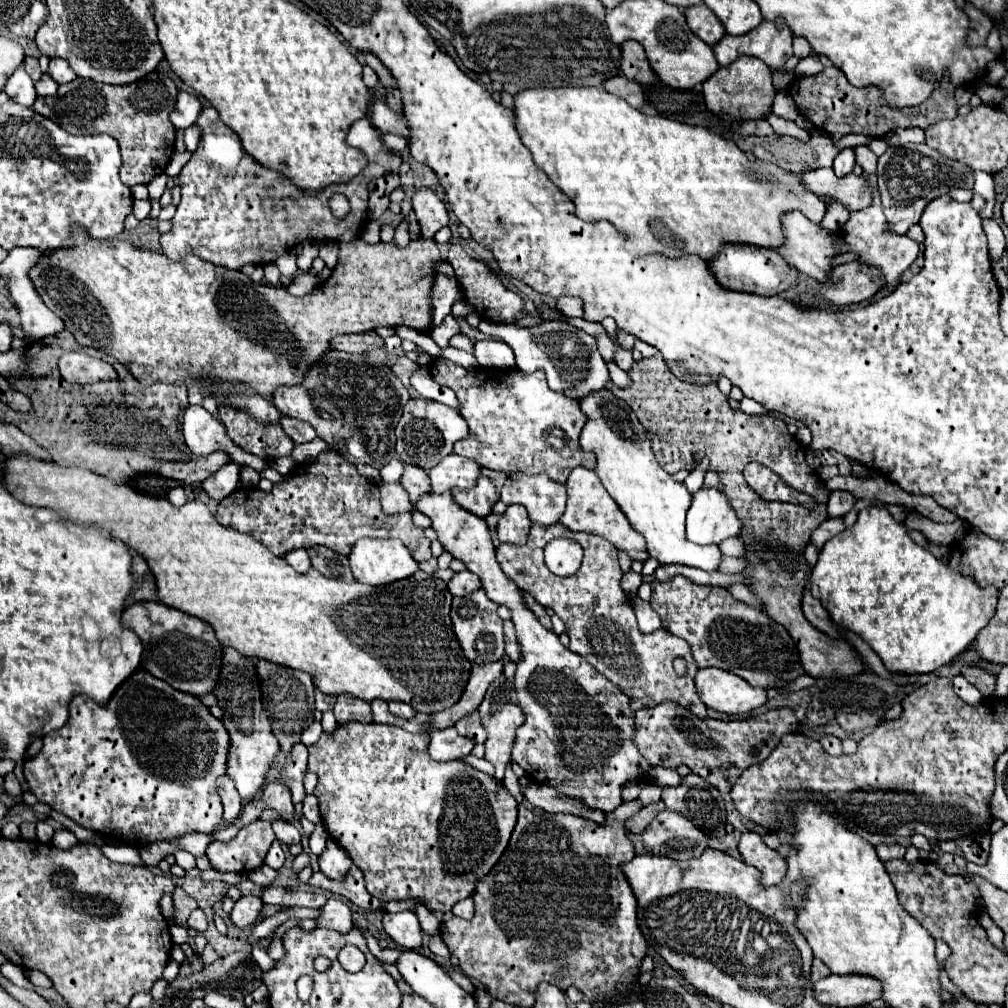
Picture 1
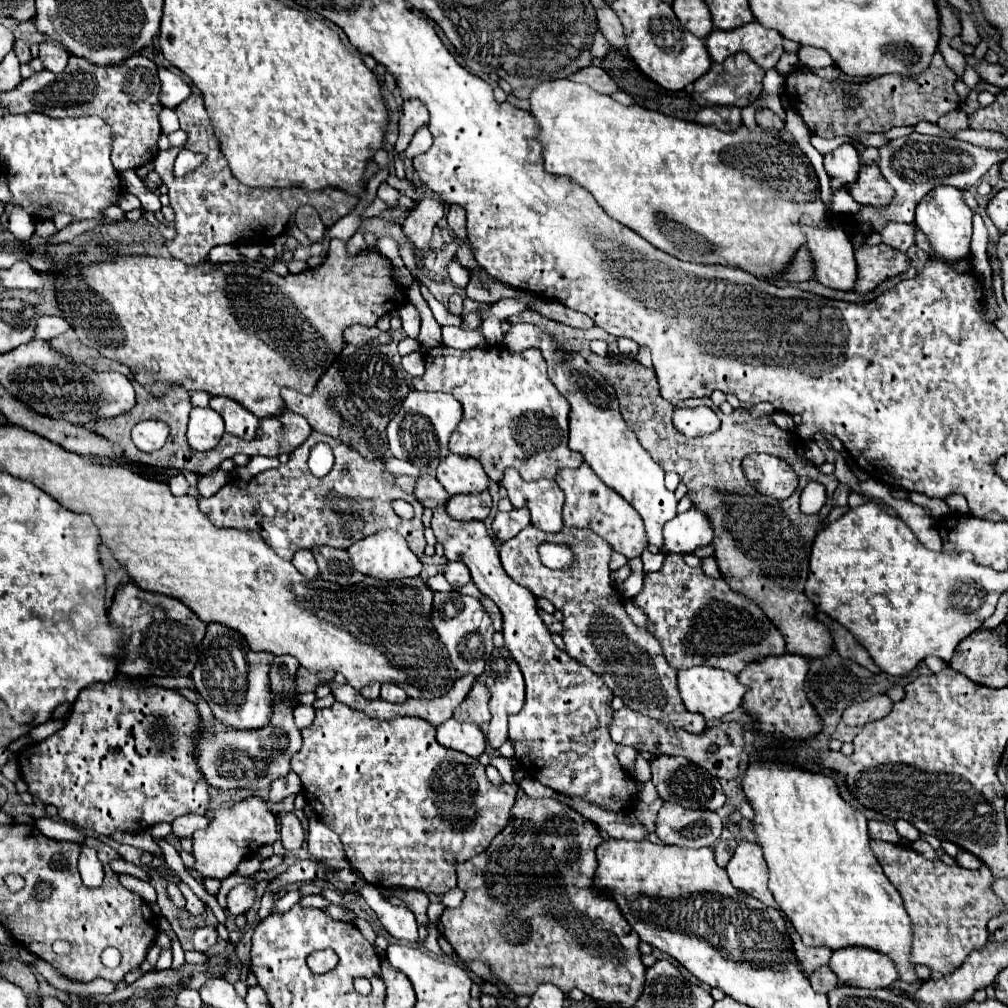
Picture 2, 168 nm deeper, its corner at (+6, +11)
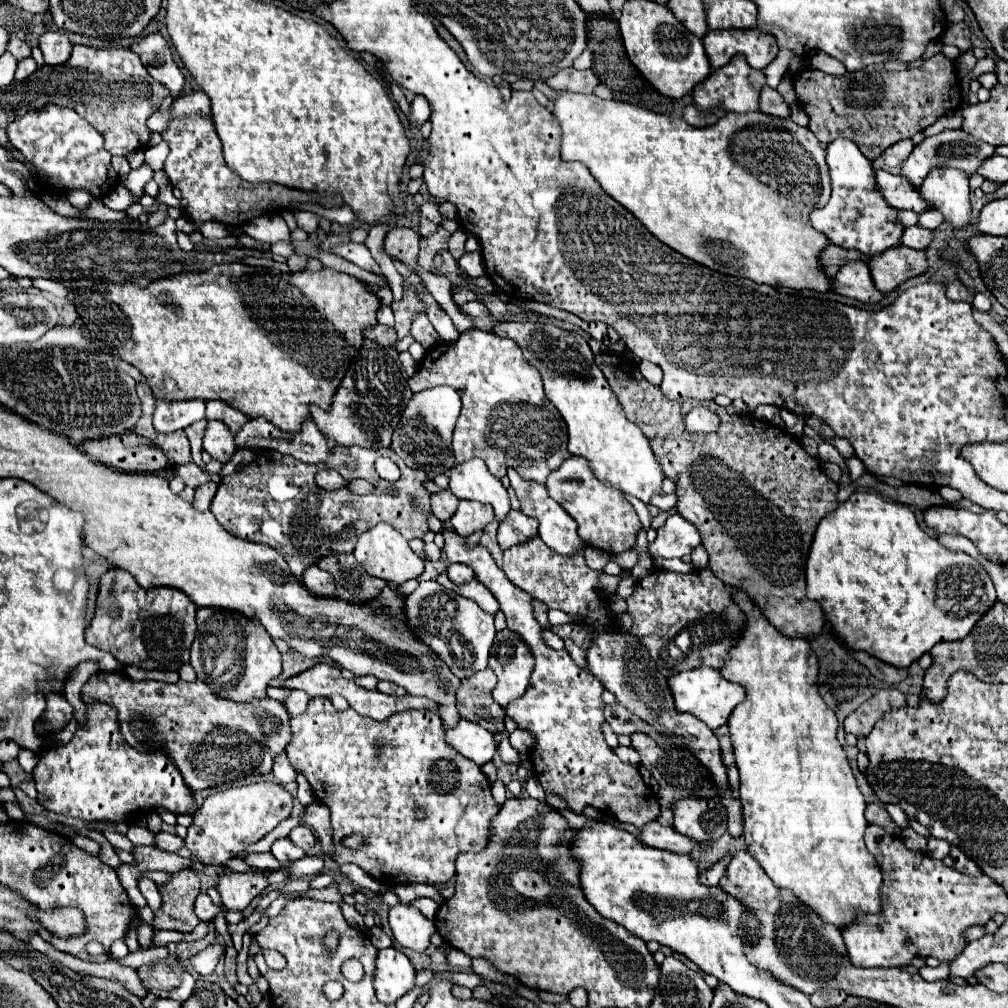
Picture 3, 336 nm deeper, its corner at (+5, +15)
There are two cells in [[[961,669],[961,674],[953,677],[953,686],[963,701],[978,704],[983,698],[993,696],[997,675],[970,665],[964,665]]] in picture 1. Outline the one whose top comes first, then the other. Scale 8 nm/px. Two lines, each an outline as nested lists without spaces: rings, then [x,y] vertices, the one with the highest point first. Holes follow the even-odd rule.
[[[964,665],[961,669],[961,675],[982,693],[983,698],[993,696],[997,675],[990,671],[984,671],[984,669],[978,669],[978,667],[971,667],[970,665]]]
[[[961,674],[953,677],[953,686],[955,692],[968,704],[978,704],[983,699],[982,693]]]

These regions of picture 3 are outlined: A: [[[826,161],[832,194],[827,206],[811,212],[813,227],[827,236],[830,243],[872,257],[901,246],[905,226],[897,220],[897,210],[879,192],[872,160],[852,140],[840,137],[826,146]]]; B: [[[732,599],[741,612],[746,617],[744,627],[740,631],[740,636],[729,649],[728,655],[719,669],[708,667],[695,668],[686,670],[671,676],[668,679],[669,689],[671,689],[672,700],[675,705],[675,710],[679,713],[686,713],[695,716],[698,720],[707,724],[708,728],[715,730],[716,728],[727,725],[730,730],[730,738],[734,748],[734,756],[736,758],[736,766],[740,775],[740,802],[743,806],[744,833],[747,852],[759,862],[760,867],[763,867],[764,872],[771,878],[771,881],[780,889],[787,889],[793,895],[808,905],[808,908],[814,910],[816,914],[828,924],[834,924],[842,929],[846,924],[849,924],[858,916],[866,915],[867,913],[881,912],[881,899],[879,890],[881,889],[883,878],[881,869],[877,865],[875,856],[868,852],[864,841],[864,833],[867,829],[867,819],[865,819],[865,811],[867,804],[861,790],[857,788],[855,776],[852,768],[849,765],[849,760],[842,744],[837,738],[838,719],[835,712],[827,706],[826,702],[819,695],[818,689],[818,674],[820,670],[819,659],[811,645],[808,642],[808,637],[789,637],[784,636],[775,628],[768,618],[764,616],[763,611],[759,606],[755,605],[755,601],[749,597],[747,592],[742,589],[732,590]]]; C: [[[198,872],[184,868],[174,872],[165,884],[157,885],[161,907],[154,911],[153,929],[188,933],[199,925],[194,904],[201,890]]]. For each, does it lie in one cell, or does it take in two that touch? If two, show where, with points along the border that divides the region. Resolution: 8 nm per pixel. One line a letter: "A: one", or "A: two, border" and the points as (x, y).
A: one
B: two, border (718, 669), (724, 679), (738, 683), (744, 690), (744, 698), (733, 709), (727, 724)
C: one

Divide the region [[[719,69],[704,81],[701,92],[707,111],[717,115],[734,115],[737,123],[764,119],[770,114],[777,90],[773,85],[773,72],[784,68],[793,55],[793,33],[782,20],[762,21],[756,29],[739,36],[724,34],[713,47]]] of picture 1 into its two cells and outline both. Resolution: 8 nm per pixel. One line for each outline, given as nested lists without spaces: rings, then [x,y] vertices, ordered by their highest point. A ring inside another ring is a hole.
[[[782,20],[762,21],[756,29],[739,36],[724,34],[713,47],[719,66],[728,66],[741,57],[757,57],[772,69],[772,72],[784,68],[784,64],[793,55],[793,33]]]
[[[742,55],[728,66],[719,66],[718,71],[701,85],[701,92],[707,111],[717,115],[734,115],[737,123],[747,120],[764,119],[770,114],[777,90],[773,85],[773,72],[764,61],[757,57]]]

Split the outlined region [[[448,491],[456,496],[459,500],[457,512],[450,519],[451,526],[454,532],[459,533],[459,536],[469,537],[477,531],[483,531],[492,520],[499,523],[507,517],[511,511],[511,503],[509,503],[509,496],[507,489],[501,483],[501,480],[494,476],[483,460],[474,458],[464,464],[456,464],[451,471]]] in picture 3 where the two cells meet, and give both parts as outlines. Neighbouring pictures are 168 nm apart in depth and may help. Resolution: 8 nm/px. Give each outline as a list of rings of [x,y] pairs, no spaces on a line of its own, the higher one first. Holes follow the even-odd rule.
[[[474,458],[464,464],[456,464],[451,471],[448,491],[456,499],[477,501],[490,504],[494,511],[494,520],[499,523],[511,511],[507,489],[501,480],[494,476],[483,460]]]
[[[460,500],[457,512],[450,520],[454,532],[459,533],[459,536],[469,537],[474,532],[483,531],[493,519],[494,511],[490,504]]]

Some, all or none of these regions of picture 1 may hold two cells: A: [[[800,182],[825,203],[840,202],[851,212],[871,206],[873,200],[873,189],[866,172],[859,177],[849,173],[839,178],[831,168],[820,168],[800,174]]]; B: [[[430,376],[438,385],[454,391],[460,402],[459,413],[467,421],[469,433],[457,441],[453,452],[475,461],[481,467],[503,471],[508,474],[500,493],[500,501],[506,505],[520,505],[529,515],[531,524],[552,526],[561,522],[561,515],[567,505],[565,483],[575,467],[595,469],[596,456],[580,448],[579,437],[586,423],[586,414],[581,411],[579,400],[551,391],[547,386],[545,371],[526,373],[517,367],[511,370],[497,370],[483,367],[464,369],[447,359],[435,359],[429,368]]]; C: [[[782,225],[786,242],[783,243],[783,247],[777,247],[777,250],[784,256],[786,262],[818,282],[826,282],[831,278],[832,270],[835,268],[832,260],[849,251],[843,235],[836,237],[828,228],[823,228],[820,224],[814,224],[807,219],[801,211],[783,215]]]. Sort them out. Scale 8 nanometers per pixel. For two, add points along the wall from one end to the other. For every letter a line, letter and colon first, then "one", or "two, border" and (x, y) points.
A: one
B: two, border (508, 474), (515, 471), (533, 475), (542, 473), (552, 480), (564, 484)
C: one

